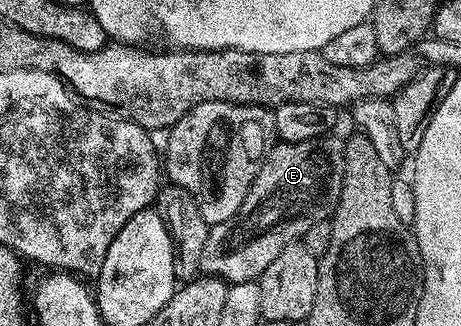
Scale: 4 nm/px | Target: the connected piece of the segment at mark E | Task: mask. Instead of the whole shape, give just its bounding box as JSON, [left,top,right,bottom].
[201,135,345,285]

